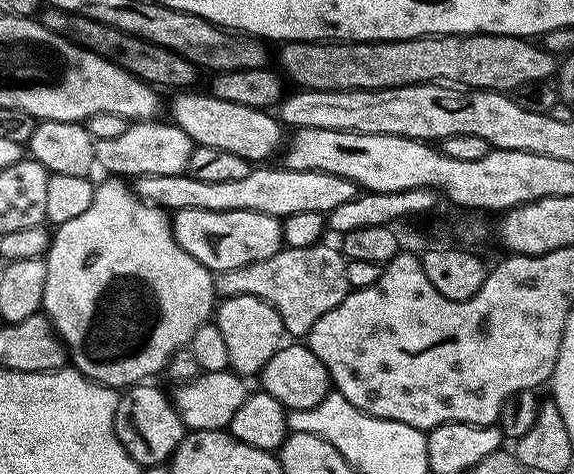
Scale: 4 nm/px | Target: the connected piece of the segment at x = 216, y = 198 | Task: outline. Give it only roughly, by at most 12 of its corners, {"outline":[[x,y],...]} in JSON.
{"outline":[[256,167],[233,181],[147,179],[181,211],[250,209],[291,218],[354,199],[324,171]]}

